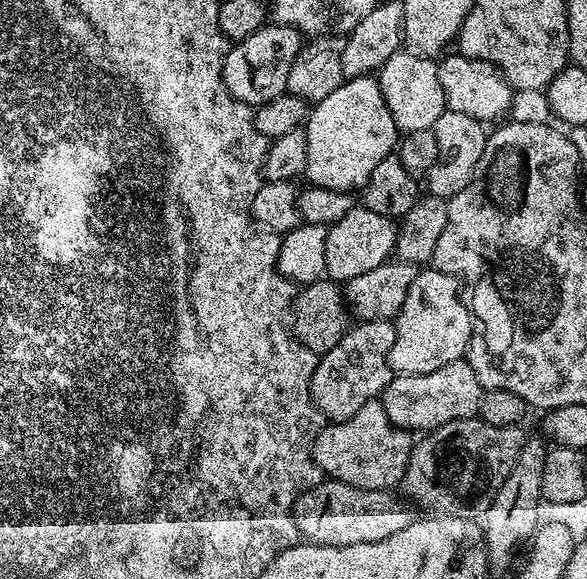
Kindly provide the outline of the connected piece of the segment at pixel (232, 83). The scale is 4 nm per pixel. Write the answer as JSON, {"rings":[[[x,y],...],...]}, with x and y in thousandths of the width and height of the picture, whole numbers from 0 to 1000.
{"rings":[[[453,40],[446,43],[443,50],[434,52],[428,60],[421,60],[421,67],[402,73],[385,90],[380,123],[376,124],[383,157],[402,174],[412,174],[416,181],[426,185],[451,181],[470,168],[480,166],[489,155],[489,130],[496,130],[496,109],[503,109],[503,102],[509,95],[516,76],[516,60],[508,50],[497,50],[494,43],[470,41]]]}

